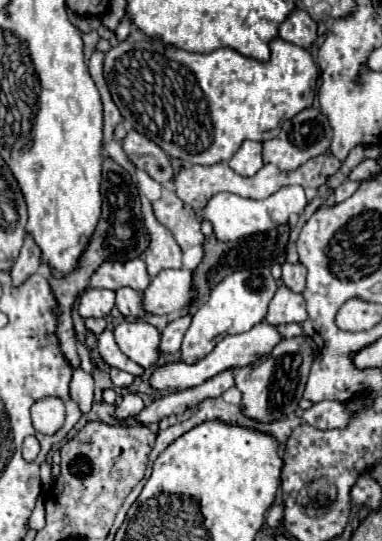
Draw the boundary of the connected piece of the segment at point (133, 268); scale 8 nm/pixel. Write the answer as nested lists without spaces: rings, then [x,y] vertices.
[[[133,259],[127,263],[105,263],[101,265],[101,269],[97,269],[97,273],[93,273],[90,279],[90,287],[97,288],[97,283],[111,283],[111,291],[117,291],[121,287],[131,287],[139,293],[143,293],[149,283],[151,277],[145,269],[145,261],[143,259]]]

